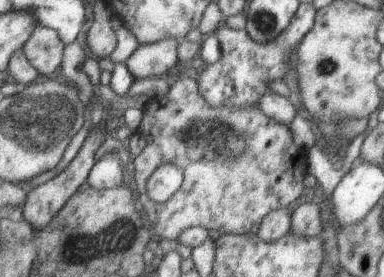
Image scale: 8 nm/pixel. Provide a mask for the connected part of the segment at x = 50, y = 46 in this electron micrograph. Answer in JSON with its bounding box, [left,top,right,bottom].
[22,25,65,78]

